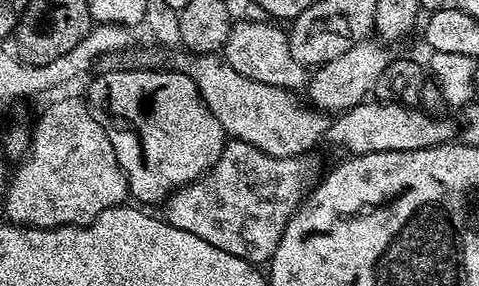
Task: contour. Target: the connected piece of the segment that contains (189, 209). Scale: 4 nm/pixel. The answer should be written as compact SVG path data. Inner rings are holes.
M230 140L216 163L201 178L181 186L165 198L163 219L171 227L179 227L183 231L191 231L191 235L199 235L199 239L211 243L211 247L219 247L219 251L227 251L255 266L264 266L273 260L287 223L304 202L311 186L318 180L317 165L311 158L313 157L309 155L276 157L267 155L262 149L246 141Z

